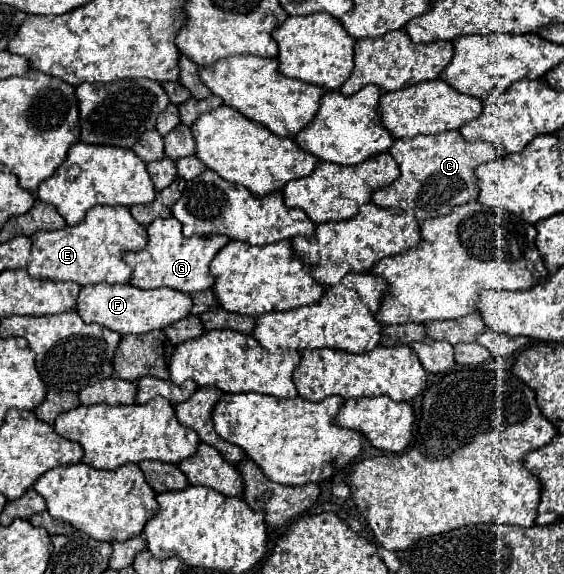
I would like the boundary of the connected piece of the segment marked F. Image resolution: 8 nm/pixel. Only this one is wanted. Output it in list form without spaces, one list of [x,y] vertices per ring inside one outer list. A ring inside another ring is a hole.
[[[97,283],[81,287],[75,311],[85,323],[97,323],[111,331],[117,331],[119,335],[141,335],[149,333],[153,329],[163,329],[171,325],[173,321],[179,321],[189,315],[191,309],[191,297],[169,289],[169,287],[157,287],[157,289],[139,289],[133,285],[109,285],[109,283]]]

